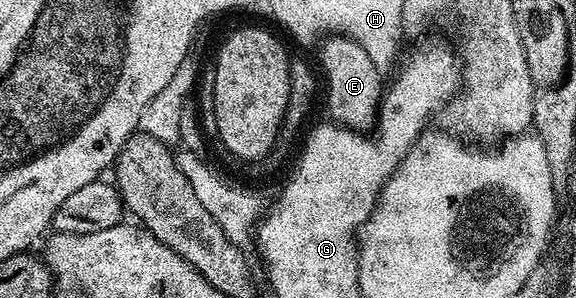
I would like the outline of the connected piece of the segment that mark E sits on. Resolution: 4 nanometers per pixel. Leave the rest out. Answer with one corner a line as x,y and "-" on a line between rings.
334,34
326,37
320,46
321,66
325,69
323,98
325,94
329,101
329,114
333,117
330,119
336,125
347,126
350,130
372,131
383,97
382,71
377,70
375,64
371,64
371,56
367,56
361,45
346,35

